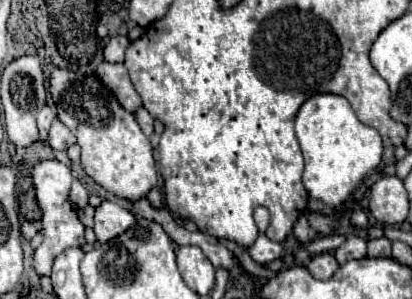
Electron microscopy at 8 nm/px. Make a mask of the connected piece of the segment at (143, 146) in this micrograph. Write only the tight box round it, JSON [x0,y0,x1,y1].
[50,68,158,202]

